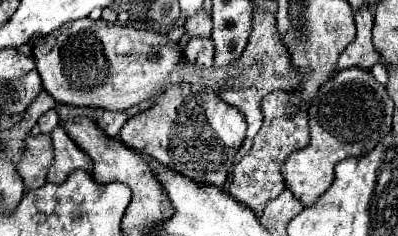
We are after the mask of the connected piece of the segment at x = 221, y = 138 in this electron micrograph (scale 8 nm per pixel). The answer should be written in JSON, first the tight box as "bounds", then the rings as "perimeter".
{"bounds":[121,84,247,188],"perimeter":[[[175,84],[167,88],[159,102],[129,118],[121,128],[121,140],[137,152],[151,154],[169,170],[195,180],[221,188],[227,180],[229,166],[245,140],[247,122],[237,108],[223,104],[219,94],[205,84]]]}

